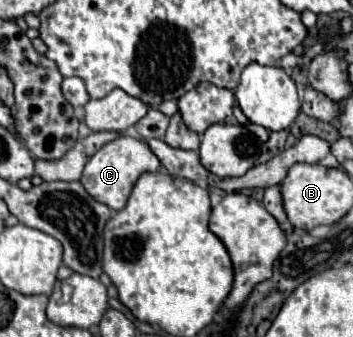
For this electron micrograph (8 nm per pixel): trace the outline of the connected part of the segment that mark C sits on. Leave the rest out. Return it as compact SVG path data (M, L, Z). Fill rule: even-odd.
M119 135L115 141L109 141L105 147L101 147L85 165L83 175L81 175L81 185L87 189L91 197L97 201L105 203L107 207L119 211L125 207L129 193L139 179L139 175L147 171L157 171L161 169L161 161L149 151L149 145L141 137L131 137L131 135Z

